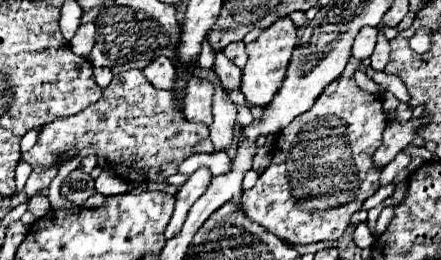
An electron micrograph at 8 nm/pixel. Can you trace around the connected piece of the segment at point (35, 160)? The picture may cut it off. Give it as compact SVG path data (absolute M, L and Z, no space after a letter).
M128 69L116 73L98 103L86 107L86 111L42 125L36 145L22 153L22 159L36 169L60 165L80 153L92 151L96 157L106 159L108 169L122 181L140 185L164 181L178 173L180 161L188 157L200 141L208 139L208 135L210 131L204 123L190 123L182 115L174 89L156 89L140 69Z

